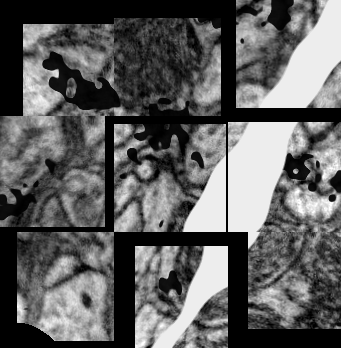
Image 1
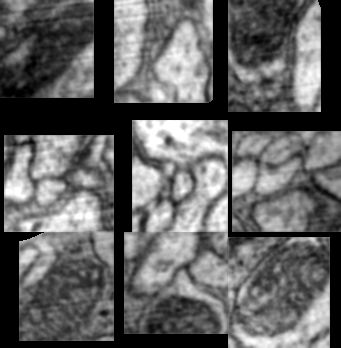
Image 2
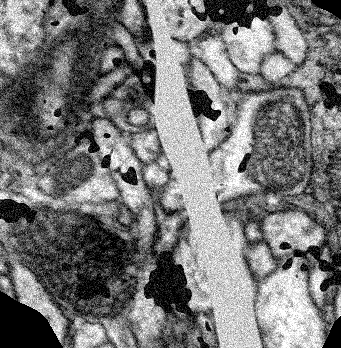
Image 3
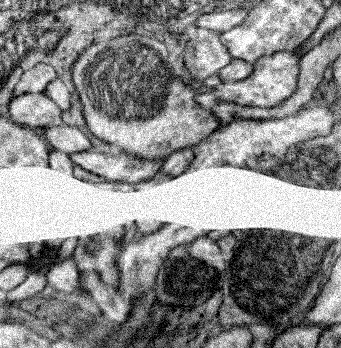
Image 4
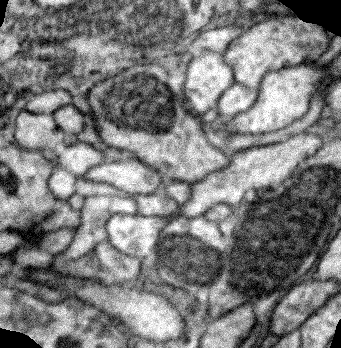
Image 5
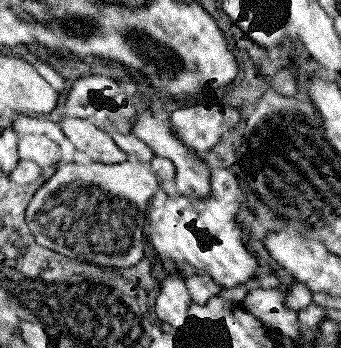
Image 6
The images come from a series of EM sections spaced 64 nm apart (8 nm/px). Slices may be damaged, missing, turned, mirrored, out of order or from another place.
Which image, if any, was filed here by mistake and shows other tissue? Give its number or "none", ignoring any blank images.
none

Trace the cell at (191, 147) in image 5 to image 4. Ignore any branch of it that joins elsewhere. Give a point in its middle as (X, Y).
(127, 95)

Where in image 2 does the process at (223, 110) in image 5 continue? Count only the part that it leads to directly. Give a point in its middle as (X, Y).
(48, 189)

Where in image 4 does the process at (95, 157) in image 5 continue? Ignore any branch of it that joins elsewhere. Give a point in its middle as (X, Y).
(65, 140)

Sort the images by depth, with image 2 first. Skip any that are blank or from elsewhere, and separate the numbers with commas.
2, 6, 1, 3, 4, 5

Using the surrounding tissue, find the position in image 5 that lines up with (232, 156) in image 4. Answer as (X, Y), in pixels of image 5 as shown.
(229, 195)

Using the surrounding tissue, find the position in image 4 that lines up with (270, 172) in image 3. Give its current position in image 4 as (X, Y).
(149, 84)

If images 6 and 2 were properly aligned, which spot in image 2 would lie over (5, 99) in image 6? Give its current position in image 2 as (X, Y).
(268, 205)

